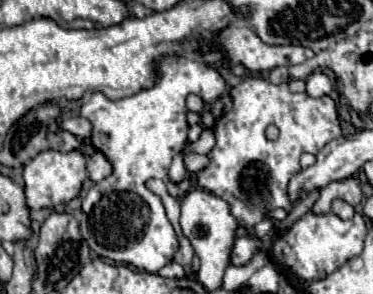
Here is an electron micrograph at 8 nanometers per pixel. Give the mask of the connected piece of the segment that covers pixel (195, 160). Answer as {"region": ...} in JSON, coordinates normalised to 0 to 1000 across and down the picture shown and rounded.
{"region":[[[501,524],[496,531],[496,565],[507,592],[528,592],[560,565],[560,531],[550,524]]]}

